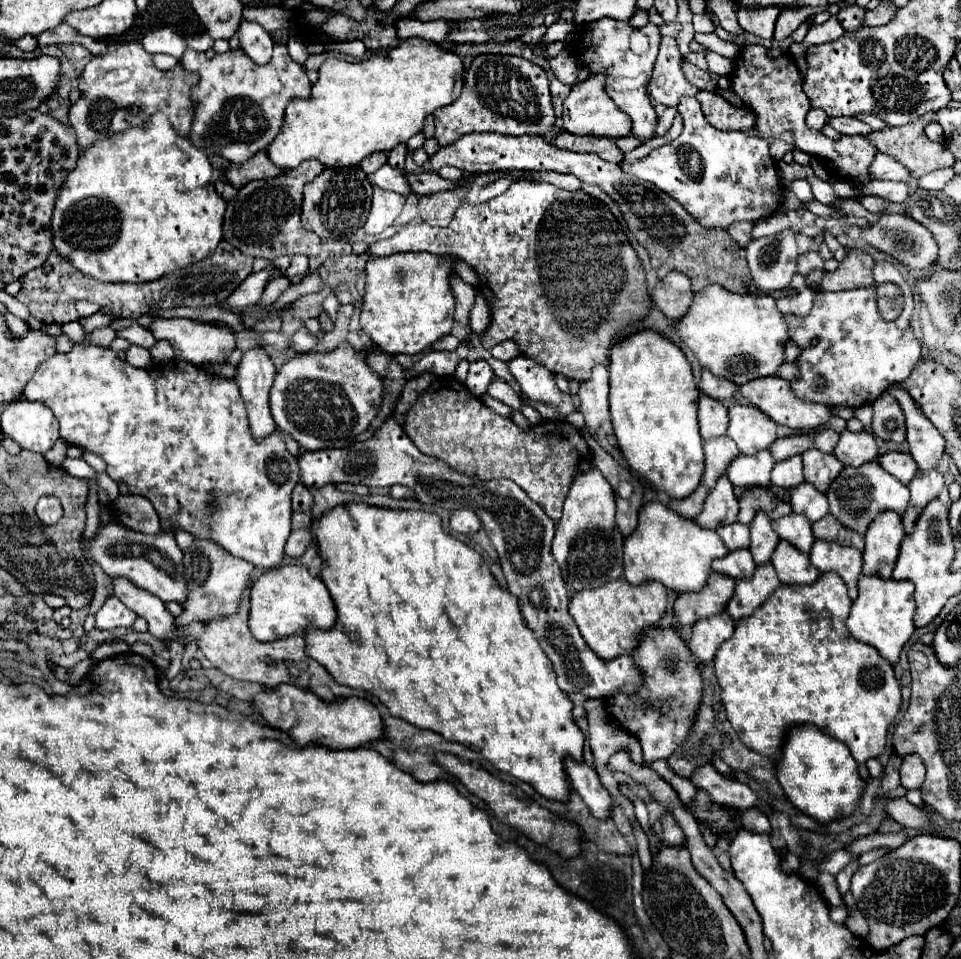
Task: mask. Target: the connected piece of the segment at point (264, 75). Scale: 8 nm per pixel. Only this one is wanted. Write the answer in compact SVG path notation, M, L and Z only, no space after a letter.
M284 43L274 44L272 60L264 66L248 60L242 48L216 54L212 60L204 52L188 48L180 64L186 72L200 76L192 88L194 118L188 140L206 156L224 156L234 164L242 164L256 152L266 150L280 132L286 102L306 98L312 88L304 68L292 60Z

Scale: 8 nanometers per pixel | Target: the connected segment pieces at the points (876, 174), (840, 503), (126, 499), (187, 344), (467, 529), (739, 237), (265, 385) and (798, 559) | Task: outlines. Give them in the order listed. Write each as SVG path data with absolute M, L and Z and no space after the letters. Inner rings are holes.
M876 154L876 162L868 168L868 174L876 180L902 180L906 182L910 176L908 176L908 170L902 166L902 164L896 164L896 160L892 160L890 156L884 156L884 154Z
M878 462L862 464L860 468L844 468L840 476L832 482L826 492L830 502L830 514L846 528L852 528L860 536L866 536L870 524L880 512L894 510L900 516L906 512L910 502L910 492L904 484L900 484L892 474L888 474Z
M118 496L114 500L114 510L118 520L132 530L144 534L156 534L160 530L160 518L156 516L156 510L150 500L146 500L144 496Z
M160 318L150 326L150 332L156 336L156 340L168 340L174 350L176 350L176 358L190 362L194 366L200 366L204 362L212 362L218 366L226 366L228 364L228 356L236 350L236 334L230 326L220 326L220 324L212 324L212 322L196 322L196 320L188 320L188 318Z
M454 510L450 516L450 528L454 532L462 532L462 534L474 534L480 530L480 520L476 518L476 514L472 510Z
M736 222L736 224L730 224L726 228L726 232L740 244L744 246L746 242L750 242L750 230L752 230L752 222Z
M254 348L244 352L242 362L238 366L236 382L246 404L248 424L254 440L264 440L278 430L270 414L270 400L268 400L274 376L276 368L266 350Z
M780 540L772 564L776 568L776 574L782 584L788 586L802 586L802 584L814 584L818 580L816 568L810 564L808 556L800 550L794 550L792 544Z

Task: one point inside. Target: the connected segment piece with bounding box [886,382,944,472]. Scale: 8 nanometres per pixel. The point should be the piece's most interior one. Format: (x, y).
(926, 444)

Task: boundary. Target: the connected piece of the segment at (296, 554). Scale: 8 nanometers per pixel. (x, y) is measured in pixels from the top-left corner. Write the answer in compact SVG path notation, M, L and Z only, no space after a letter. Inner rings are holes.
M296 484L292 492L292 532L286 542L286 554L292 558L300 558L314 538L312 504L314 498L308 492L308 488L304 484Z

